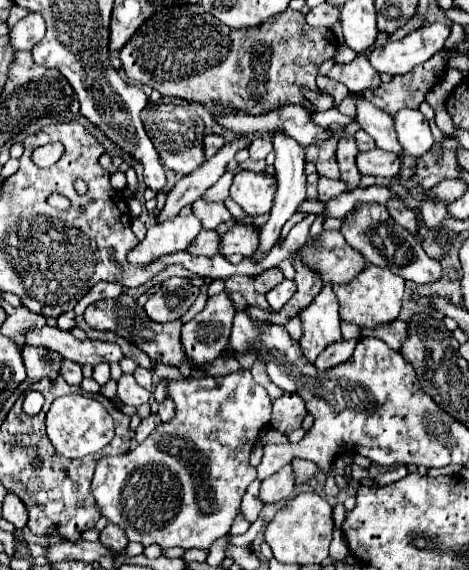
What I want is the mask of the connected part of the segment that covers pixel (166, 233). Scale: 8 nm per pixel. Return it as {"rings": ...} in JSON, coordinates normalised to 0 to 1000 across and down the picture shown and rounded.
{"rings":[[[380,377],[362,388],[350,388],[345,395],[320,398],[311,416],[286,433],[286,440],[273,444],[273,458],[299,468],[311,468],[354,444],[397,437],[426,409],[426,402],[431,402],[431,391],[414,377],[401,377],[401,381]]]}

